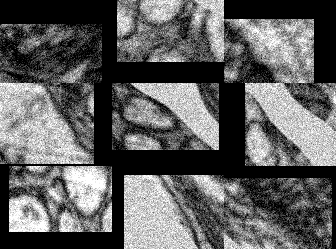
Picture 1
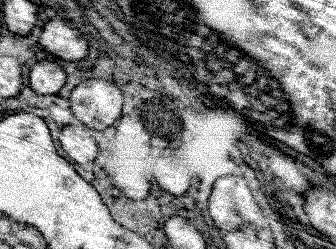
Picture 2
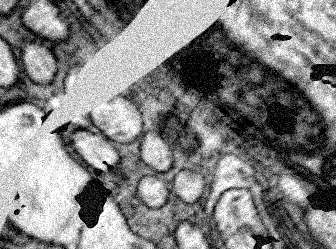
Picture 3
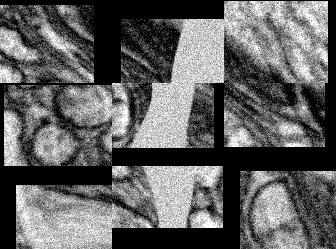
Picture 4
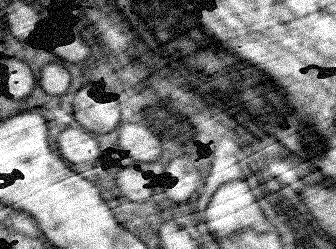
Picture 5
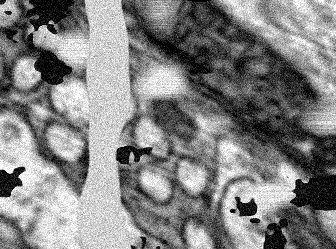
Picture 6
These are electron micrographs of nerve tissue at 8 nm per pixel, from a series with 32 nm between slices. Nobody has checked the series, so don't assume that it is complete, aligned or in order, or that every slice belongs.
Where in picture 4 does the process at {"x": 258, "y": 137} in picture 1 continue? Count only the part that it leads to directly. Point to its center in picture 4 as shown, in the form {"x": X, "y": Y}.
{"x": 116, "y": 121}

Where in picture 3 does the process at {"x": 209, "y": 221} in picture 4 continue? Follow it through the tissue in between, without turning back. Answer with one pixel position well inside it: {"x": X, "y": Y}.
{"x": 193, "y": 244}

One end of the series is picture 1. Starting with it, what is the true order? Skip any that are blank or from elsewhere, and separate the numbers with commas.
1, 6, 3, 2, 5, 4

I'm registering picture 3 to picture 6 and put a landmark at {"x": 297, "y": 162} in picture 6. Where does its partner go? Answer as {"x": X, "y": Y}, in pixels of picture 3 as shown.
{"x": 303, "y": 176}

